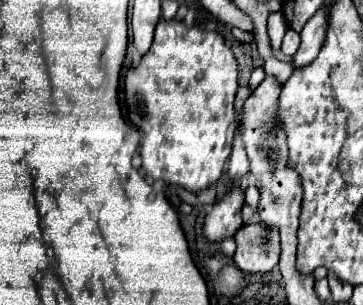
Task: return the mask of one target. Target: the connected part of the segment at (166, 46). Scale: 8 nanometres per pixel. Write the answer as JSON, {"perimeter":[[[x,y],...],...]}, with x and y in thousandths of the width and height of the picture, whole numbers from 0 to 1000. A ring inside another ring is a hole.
{"perimeter":[[[441,62],[424,108],[424,141],[408,174],[342,252],[339,331],[353,351],[353,397],[397,430],[397,469],[386,475],[391,554],[402,580],[512,607],[523,626],[556,626],[579,600],[601,593],[617,534],[639,495],[639,469],[623,469],[628,430],[656,410],[645,364],[645,311],[656,292],[656,200],[623,154],[612,108],[567,102],[545,82],[512,89],[490,62]]]}

